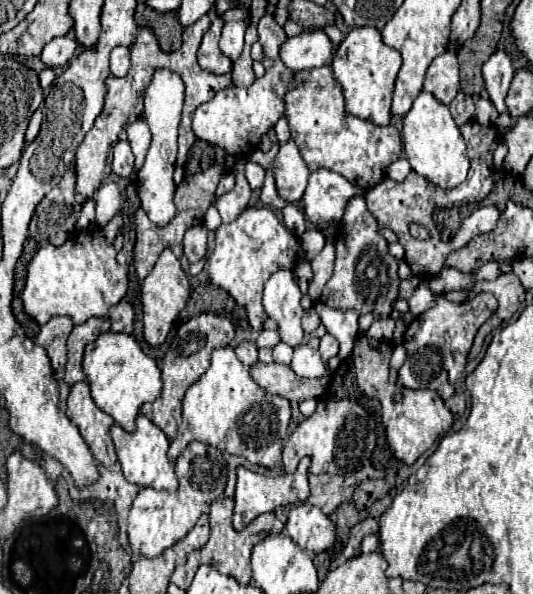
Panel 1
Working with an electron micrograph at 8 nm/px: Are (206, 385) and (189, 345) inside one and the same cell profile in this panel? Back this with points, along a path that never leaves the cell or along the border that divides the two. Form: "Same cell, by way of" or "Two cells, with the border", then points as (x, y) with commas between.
Two cells, with the border (170, 441), (176, 438), (178, 427), (182, 422), (182, 403), (187, 388), (209, 369), (210, 357), (214, 349), (233, 344)

